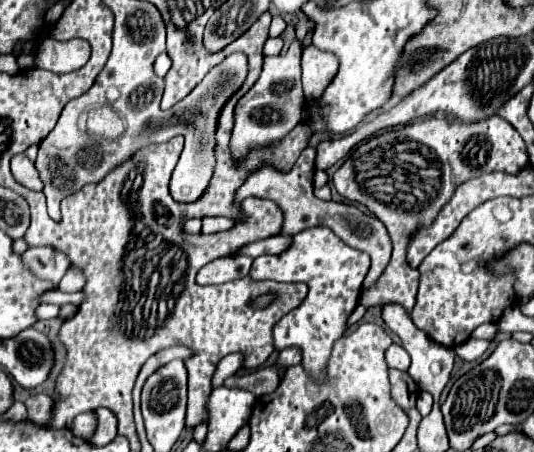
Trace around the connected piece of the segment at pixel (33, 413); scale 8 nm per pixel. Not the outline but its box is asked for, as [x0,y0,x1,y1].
[25,393,53,423]

